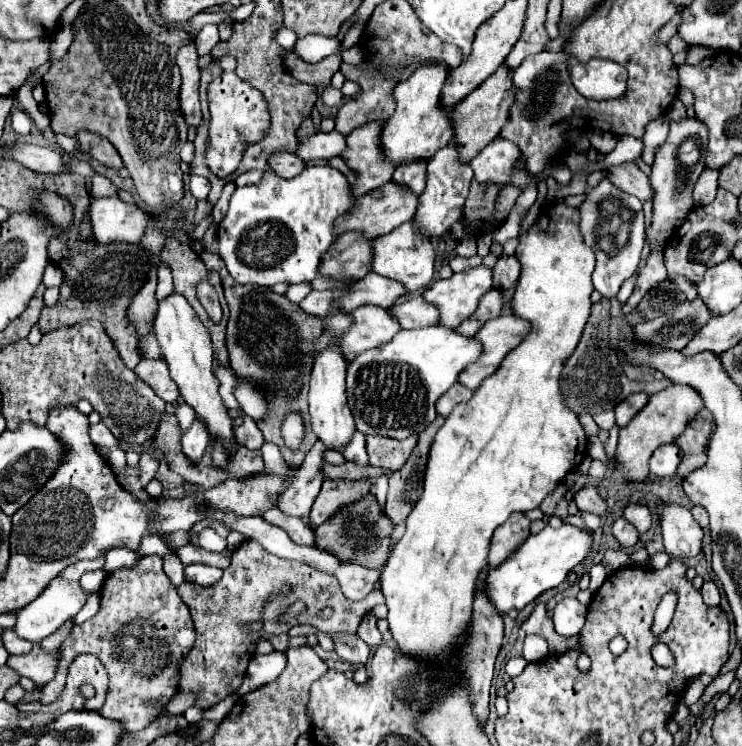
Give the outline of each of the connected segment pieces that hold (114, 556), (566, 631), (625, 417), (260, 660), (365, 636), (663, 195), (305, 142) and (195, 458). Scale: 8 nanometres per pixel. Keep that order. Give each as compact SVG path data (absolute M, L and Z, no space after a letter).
M128 548L110 550L106 554L104 572L114 572L114 570L120 570L120 568L132 568L132 566L136 566L138 560L140 560L140 556L134 550L128 550Z
M576 598L560 600L552 610L554 630L562 636L576 636L585 624L587 607L583 606Z
M630 394L626 400L622 400L616 408L614 408L614 414L616 414L616 426L626 426L638 412L640 408L644 408L644 404L648 402L648 396L646 394Z
M272 652L272 654L256 654L250 660L248 666L248 674L238 690L240 696L276 680L280 676L280 672L286 666L286 654L284 652Z
M368 612L364 618L362 618L362 624L358 626L358 632L356 632L370 648L376 648L382 640L378 628L376 628L376 616L372 612Z
M684 118L680 122L672 122L670 124L670 134L666 138L666 142L656 150L654 154L654 164L652 164L652 174L648 176L650 186L654 188L654 200L652 200L652 222L646 230L646 240L652 252L656 250L664 250L664 246L668 244L670 236L674 230L678 230L678 224L682 224L682 220L686 220L690 208L694 208L694 198L692 198L692 190L694 184L698 180L698 174L704 170L704 162L700 160L690 172L688 178L682 178L680 174L680 166L676 160L676 152L678 146L686 140L686 138L694 138L700 144L700 152L706 152L706 144L708 144L708 130L702 122L698 122L696 118Z
M318 130L316 134L298 140L296 156L302 160L328 160L338 156L346 148L346 138L338 134L336 130L332 132L322 132Z
M194 422L192 428L182 436L182 452L186 454L186 458L190 458L190 462L200 462L204 456L204 450L208 446L208 430L202 422Z

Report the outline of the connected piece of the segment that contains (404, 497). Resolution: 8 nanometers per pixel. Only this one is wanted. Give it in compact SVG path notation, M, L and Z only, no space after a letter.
M438 416L434 420L434 424L430 424L430 428L426 428L420 434L418 444L416 444L412 456L406 460L406 464L398 472L392 472L390 478L388 478L390 488L388 488L388 494L386 494L384 512L392 520L392 526L398 526L400 522L404 522L406 516L410 514L410 510L414 508L414 504L420 498L430 442L432 442L438 426L442 426L442 424L444 424L444 418Z

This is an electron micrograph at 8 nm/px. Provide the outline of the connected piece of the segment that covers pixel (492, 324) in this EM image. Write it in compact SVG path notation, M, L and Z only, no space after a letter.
M502 314L494 320L488 320L476 334L476 340L482 340L482 356L474 364L468 364L458 376L458 382L470 390L476 390L484 378L488 378L502 362L506 352L518 346L522 338L530 332L530 324L510 314Z

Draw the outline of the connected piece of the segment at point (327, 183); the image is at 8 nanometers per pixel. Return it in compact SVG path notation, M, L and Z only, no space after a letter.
M308 166L298 176L286 180L266 170L258 184L236 188L230 198L228 212L218 224L218 256L224 260L226 270L238 284L272 286L276 282L300 284L312 282L318 274L320 254L338 238L334 234L334 218L342 216L354 204L350 184L342 172L332 166Z

